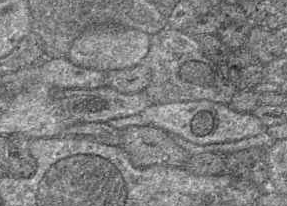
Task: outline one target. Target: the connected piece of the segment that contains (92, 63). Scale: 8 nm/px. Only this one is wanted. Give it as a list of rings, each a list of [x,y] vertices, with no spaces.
[[[116,25],[95,26],[85,30],[72,44],[67,55],[76,66],[102,72],[121,70],[142,63],[150,46],[150,35]]]

